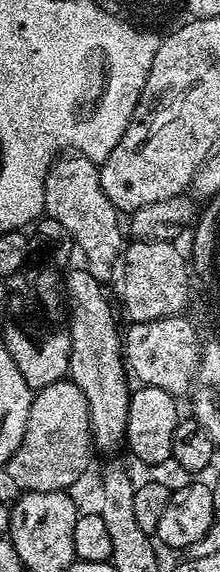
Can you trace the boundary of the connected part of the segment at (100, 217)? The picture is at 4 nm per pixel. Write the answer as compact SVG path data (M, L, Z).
M80 155L58 156L45 180L45 213L70 232L74 246L85 256L84 268L94 279L102 283L114 280L123 257L123 221L111 199L103 195L101 171L94 161Z

